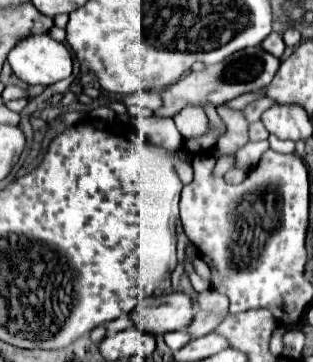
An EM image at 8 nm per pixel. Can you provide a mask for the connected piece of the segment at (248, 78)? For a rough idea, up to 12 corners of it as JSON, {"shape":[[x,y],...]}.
{"shape":[[259,46],[189,72],[157,118],[221,106],[271,84],[279,58]]}

